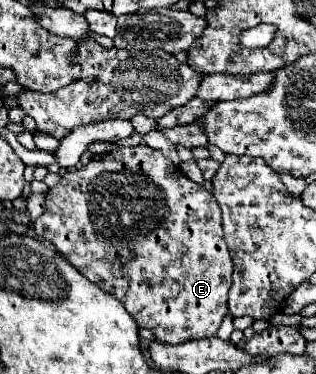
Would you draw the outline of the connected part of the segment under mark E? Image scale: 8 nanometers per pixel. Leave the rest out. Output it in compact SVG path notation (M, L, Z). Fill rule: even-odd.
M148 145L138 147L120 147L116 153L96 155L90 159L88 165L68 169L60 183L54 185L46 193L46 211L34 221L34 229L40 239L50 241L60 255L64 255L80 273L84 273L92 283L96 283L106 293L114 295L118 301L124 303L126 311L136 319L136 323L144 329L150 329L158 341L162 343L182 343L196 337L214 337L224 315L228 313L228 291L232 285L232 259L226 249L226 241L222 235L220 225L220 205L216 203L216 197L206 191L200 183L194 183L188 179L178 165L174 165L168 157L162 155L162 151L156 151Z

